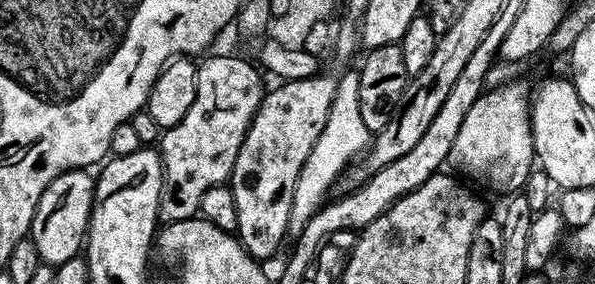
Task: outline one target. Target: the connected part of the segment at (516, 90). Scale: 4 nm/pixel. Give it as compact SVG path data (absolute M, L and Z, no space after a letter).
M519 79L487 90L478 97L476 103L464 117L464 122L460 125L460 132L456 135L456 140L449 151L447 166L451 170L456 169L454 171L458 173L461 173L461 170L464 174L482 179L496 189L508 191L507 193L514 193L525 188L527 177L536 163L530 125L532 89L529 89L525 83L525 80Z

